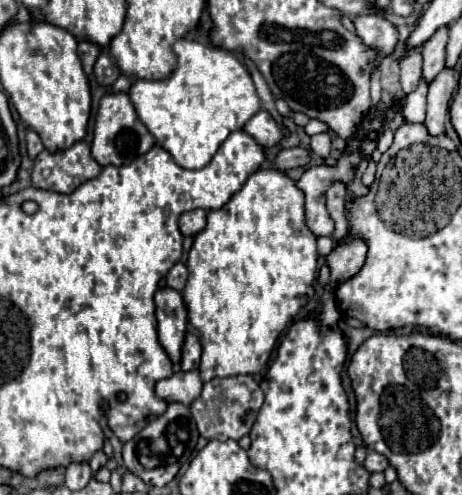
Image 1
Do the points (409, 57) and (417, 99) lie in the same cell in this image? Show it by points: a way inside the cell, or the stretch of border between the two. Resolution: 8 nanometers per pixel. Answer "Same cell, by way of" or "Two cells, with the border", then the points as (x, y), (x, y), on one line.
Two cells, with the border (407, 95), (410, 94), (410, 92), (416, 90), (420, 78), (422, 77)

